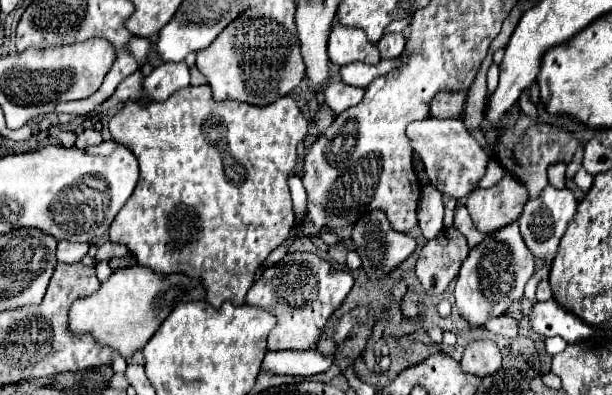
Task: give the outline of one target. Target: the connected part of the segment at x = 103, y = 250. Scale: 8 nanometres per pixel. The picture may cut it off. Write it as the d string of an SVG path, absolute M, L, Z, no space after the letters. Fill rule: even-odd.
M107 240L103 246L99 246L99 248L97 248L95 260L111 260L111 258L115 258L115 256L125 256L125 254L119 254L119 252L125 252L125 254L129 254L129 252L127 252L123 246L117 246L115 242Z

